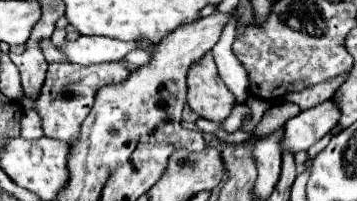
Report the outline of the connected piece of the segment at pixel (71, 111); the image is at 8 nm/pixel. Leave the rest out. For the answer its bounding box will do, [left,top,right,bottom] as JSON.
[20,61,130,145]

